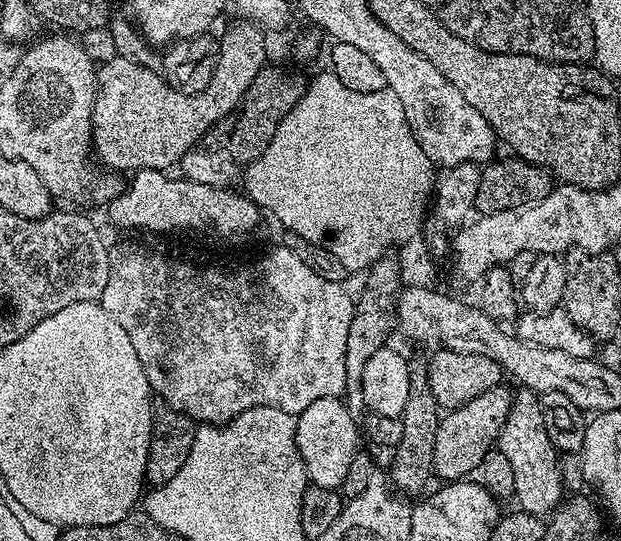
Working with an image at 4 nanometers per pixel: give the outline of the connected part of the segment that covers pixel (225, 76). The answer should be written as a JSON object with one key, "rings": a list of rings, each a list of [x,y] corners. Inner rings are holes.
{"rings":[[[237,20],[237,25],[232,25],[228,29],[228,34],[225,37],[219,38],[220,54],[218,55],[218,67],[214,71],[214,79],[210,79],[210,83],[206,87],[204,93],[195,93],[194,95],[186,95],[182,91],[178,91],[174,87],[170,87],[163,76],[157,71],[147,69],[146,66],[139,66],[136,63],[130,63],[128,59],[116,56],[114,59],[103,62],[96,71],[96,98],[94,99],[94,107],[92,108],[92,148],[95,156],[100,156],[99,164],[101,166],[109,165],[112,169],[128,169],[127,171],[135,171],[138,169],[158,169],[161,171],[171,170],[172,167],[179,162],[181,157],[184,157],[187,152],[197,148],[201,144],[200,141],[211,134],[212,128],[222,120],[228,113],[234,112],[239,106],[240,100],[246,95],[246,91],[250,87],[250,83],[254,83],[254,79],[258,75],[258,71],[263,69],[266,62],[269,60],[268,49],[264,46],[265,30],[257,24],[253,24],[248,20]]]}

